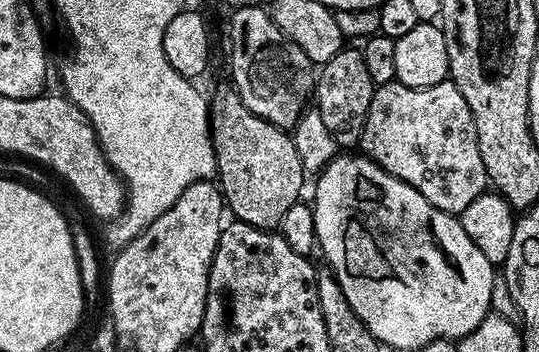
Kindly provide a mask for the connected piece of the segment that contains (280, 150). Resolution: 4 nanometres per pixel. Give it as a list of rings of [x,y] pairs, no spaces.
[[[232,82],[219,84],[208,105],[209,129],[217,158],[215,179],[226,208],[233,210],[234,220],[266,229],[276,228],[283,221],[283,213],[302,198],[301,186],[307,179],[292,134],[286,128],[271,125],[271,121],[263,121],[263,117],[255,117],[255,113],[243,105],[243,97],[239,97]]]

